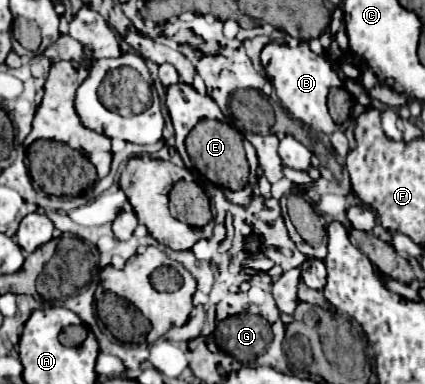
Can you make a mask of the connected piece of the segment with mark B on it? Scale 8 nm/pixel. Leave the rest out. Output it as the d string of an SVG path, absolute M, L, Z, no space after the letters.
M301 41L297 47L269 43L261 51L261 65L263 65L269 81L273 83L281 105L295 119L299 119L307 127L319 129L319 131L329 133L329 135L339 129L339 125L331 119L331 115L327 111L327 95L329 95L331 85L341 87L343 81L341 81L339 73L331 67L327 57L315 55L305 41Z

